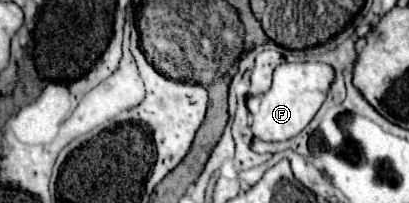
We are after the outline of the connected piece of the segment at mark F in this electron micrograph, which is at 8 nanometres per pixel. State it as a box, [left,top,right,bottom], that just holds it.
[251,62,333,142]

